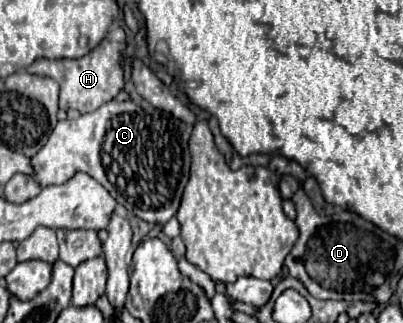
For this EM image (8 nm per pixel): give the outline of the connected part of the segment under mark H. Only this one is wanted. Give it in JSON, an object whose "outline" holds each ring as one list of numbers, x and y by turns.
{"outline":[[112,27,106,37,84,57,80,59,36,59,28,73,48,75,60,83,60,109,78,109,80,113,96,111,100,105,112,101,124,89,124,75,120,67,120,53,124,49,124,31,120,27]]}

